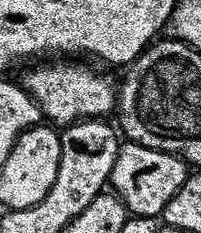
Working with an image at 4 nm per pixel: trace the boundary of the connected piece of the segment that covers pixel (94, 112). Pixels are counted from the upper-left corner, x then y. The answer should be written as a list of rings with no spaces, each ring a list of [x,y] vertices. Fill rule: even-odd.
[[[49,65],[46,69],[33,69],[23,80],[30,97],[41,106],[41,112],[49,117],[54,126],[68,127],[78,121],[105,119],[113,108],[118,108],[119,93],[101,73],[88,69],[85,65]]]

